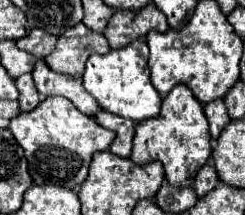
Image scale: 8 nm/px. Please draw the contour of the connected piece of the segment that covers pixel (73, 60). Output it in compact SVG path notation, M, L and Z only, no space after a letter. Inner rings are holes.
M82 22L76 28L68 28L64 36L58 38L58 44L50 56L44 58L46 66L58 74L80 78L86 68L86 60L92 54L108 54L108 40L88 30Z

